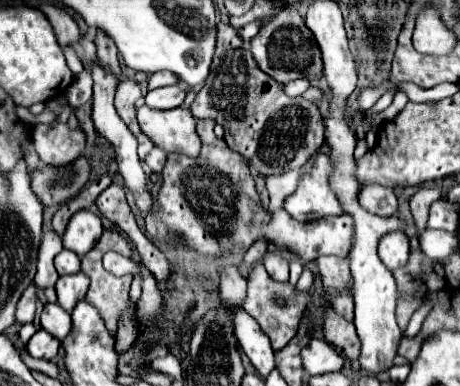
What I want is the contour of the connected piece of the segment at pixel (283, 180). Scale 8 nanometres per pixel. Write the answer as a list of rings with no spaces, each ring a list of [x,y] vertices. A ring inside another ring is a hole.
[[[315,156],[311,157],[299,170],[290,170],[282,175],[264,177],[270,198],[269,211],[274,212],[282,207],[286,197],[295,191],[301,175],[310,172],[314,162]]]

